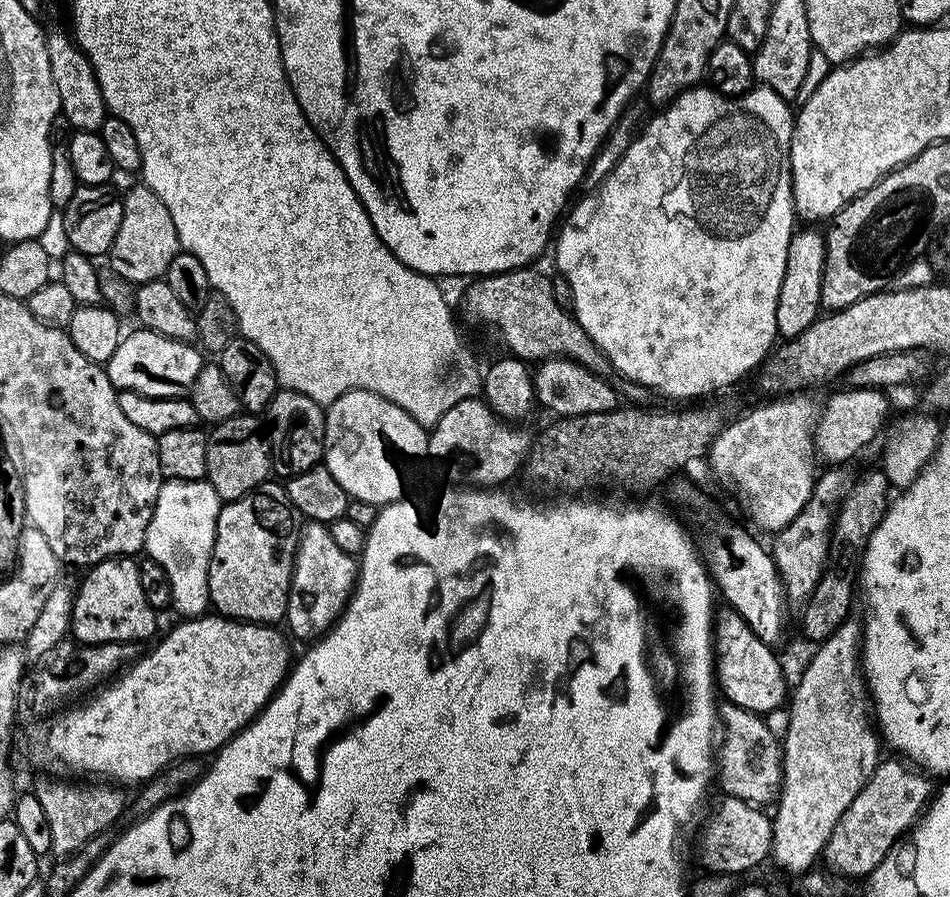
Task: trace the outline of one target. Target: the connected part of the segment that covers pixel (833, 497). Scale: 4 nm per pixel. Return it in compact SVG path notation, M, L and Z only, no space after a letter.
M848 466L825 467L816 477L810 502L806 502L806 506L798 510L798 518L794 518L794 522L787 524L781 532L775 533L773 540L776 541L770 544L772 561L782 578L784 595L789 605L805 605L829 567L828 548L833 547L833 524L840 504L847 498L854 483L854 475L852 476L850 469Z

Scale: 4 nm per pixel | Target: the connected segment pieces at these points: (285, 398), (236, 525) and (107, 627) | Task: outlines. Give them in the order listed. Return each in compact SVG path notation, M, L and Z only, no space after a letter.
M285 387L277 391L266 410L266 431L272 444L272 471L277 477L302 474L302 470L310 470L323 461L324 414L321 404L314 402L314 398L306 398L306 394Z
M265 482L250 494L227 501L216 523L214 550L208 567L211 607L229 620L275 625L288 611L292 567L300 544L302 517L290 502L283 483Z
M114 556L111 560L91 565L83 576L84 581L78 584L76 598L72 601L70 625L71 635L79 643L136 644L140 640L151 641L157 635L158 612L147 601L142 588L140 564L135 559Z

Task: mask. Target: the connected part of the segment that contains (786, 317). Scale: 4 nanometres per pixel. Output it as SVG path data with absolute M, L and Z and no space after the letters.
M808 228L808 229L812 229L812 230L802 230L799 229L798 231L795 231L793 233L793 236L791 238L791 242L790 242L790 247L787 251L787 260L786 260L786 271L783 275L782 278L782 287L779 291L778 294L778 305L777 305L777 309L775 310L775 326L776 326L776 330L777 333L784 339L786 340L791 340L794 337L798 337L801 334L803 334L806 329L808 329L815 320L819 319L820 316L820 311L822 308L821 305L821 286L822 286L822 274L824 273L824 268L825 268L825 242L824 242L824 236L823 233L820 231L820 233L814 231L816 229L814 228Z

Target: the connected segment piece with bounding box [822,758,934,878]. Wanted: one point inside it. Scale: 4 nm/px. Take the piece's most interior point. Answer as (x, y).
(894, 798)

